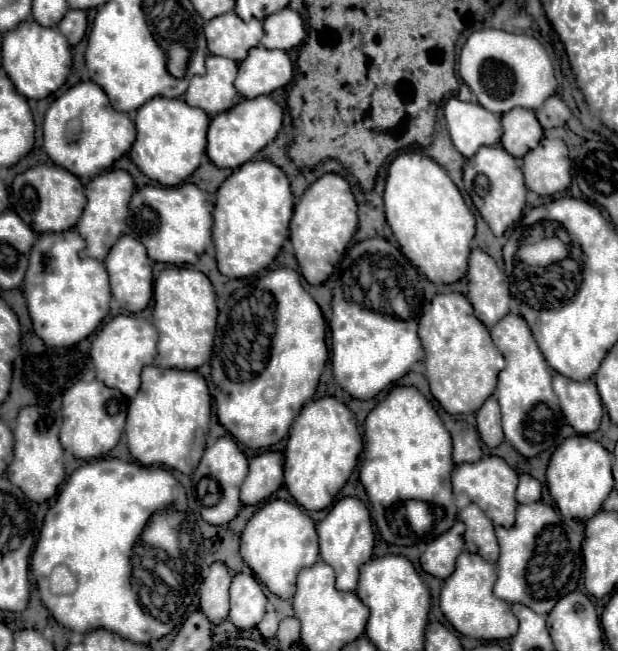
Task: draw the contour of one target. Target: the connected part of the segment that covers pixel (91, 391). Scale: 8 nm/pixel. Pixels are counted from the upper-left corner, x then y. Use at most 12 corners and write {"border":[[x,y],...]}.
{"border":[[97,380],[63,396],[61,446],[107,454],[121,438],[127,398]]}

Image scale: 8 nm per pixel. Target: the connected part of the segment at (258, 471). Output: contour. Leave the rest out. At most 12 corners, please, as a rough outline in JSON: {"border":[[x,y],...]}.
{"border":[[283,454],[249,462],[241,502],[259,504],[283,484]]}

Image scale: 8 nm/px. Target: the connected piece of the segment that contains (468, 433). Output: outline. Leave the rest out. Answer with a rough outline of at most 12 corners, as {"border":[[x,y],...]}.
{"border":[[455,422],[455,464],[477,462],[481,442],[477,430],[467,422]]}

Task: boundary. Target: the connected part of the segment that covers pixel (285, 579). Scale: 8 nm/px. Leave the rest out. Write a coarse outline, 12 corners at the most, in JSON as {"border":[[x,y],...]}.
{"border":[[265,502],[241,556],[279,598],[319,558],[315,522],[295,502]]}

